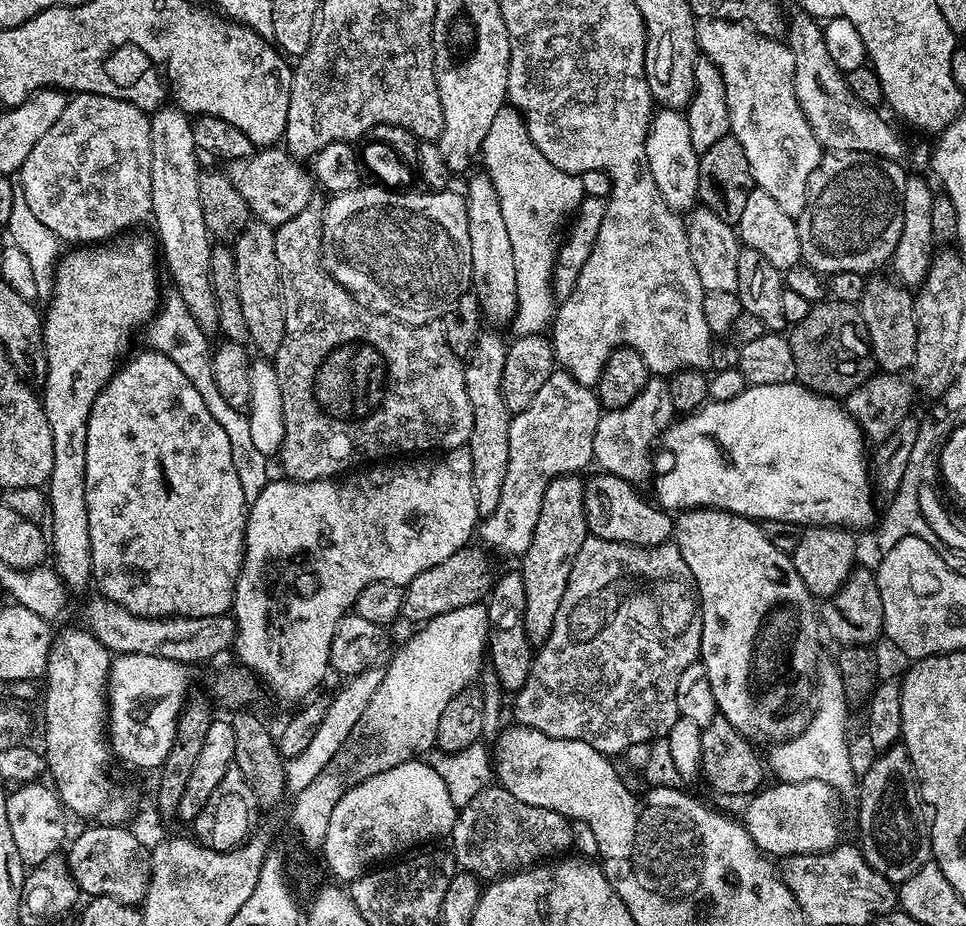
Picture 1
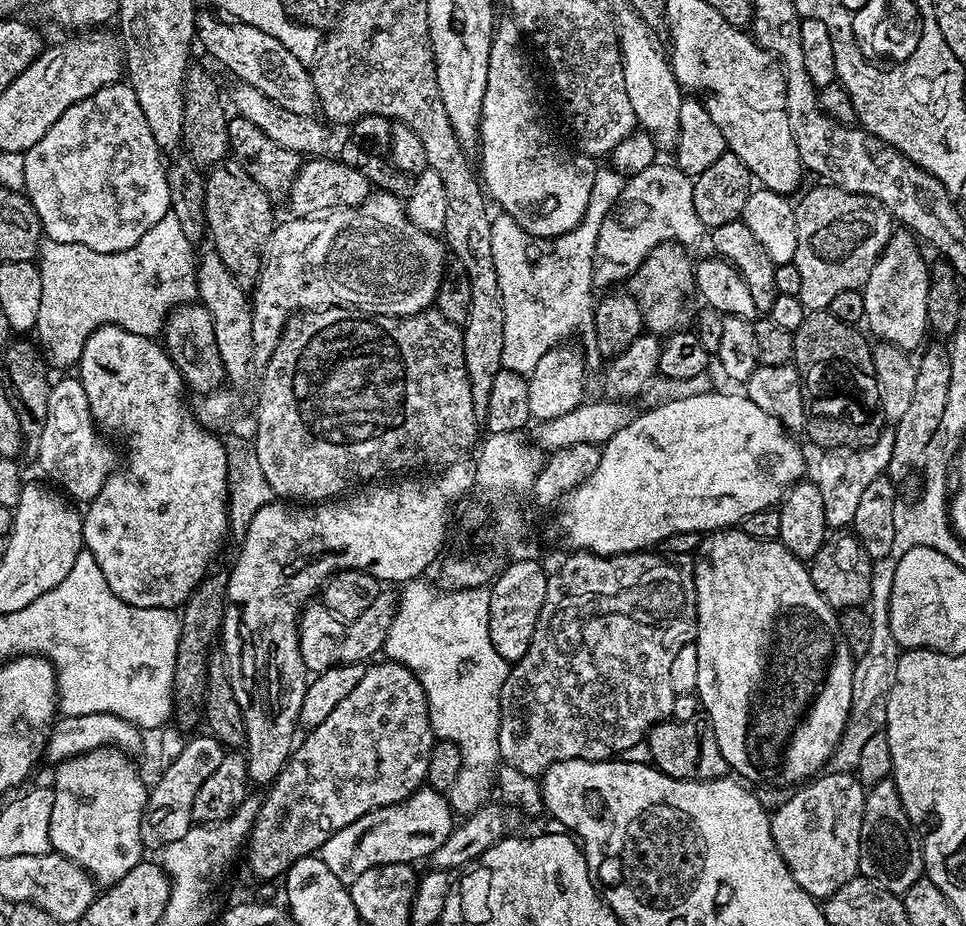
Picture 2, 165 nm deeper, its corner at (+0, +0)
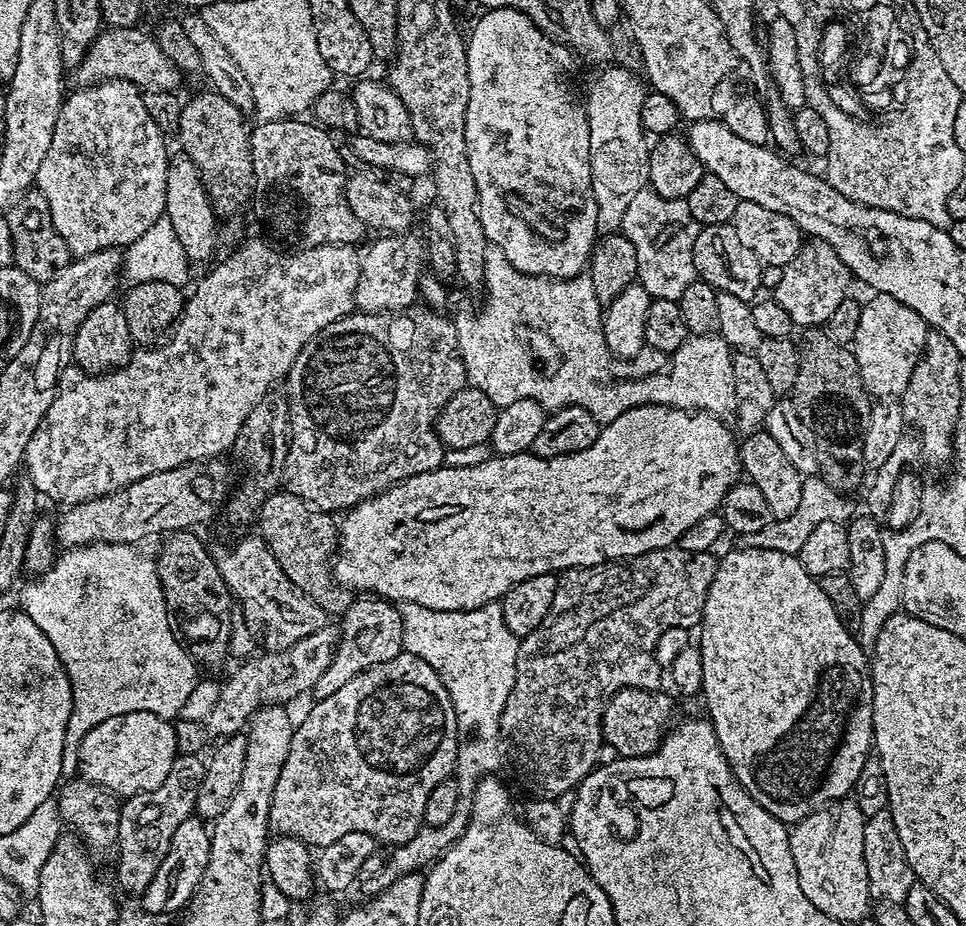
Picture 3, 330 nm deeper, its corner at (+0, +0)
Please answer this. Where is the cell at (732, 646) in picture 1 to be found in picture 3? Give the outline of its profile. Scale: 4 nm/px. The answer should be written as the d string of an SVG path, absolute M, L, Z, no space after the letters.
M737 546L733 552L719 557L714 574L714 582L710 582L710 590L706 594L706 602L702 610L702 618L698 625L700 641L698 647L702 654L702 700L708 703L707 719L712 721L712 729L720 743L720 749L732 768L736 780L774 818L778 818L785 826L796 824L819 808L829 807L847 797L855 789L858 774L862 774L862 766L870 758L874 748L872 738L872 678L870 660L865 649L860 647L859 639L838 622L838 614L834 614L834 606L830 606L830 598L822 594L819 579L805 570L799 555L782 554L778 550L762 550L761 548L745 548Z

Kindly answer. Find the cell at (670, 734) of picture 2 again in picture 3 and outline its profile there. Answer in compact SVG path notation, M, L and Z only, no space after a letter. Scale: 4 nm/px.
M623 688L608 699L602 714L604 743L609 744L617 757L648 756L659 748L673 727L672 700L664 690L647 692L641 688Z

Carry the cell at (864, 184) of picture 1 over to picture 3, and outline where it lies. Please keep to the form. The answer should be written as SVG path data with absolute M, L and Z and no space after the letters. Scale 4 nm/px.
M812 238L801 243L798 254L782 270L782 279L774 290L774 298L778 306L790 314L793 325L800 327L801 324L801 329L812 330L827 325L838 302L849 295L848 280L850 273L842 258L838 258L826 241Z

